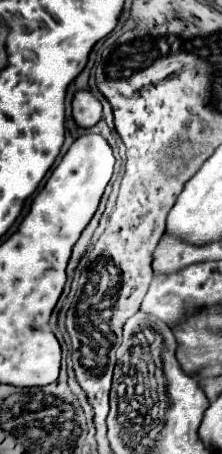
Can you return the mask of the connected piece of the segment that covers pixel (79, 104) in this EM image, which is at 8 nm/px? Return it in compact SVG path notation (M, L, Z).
M78 91L72 101L72 115L78 127L94 127L100 121L102 105L92 97L90 91Z

